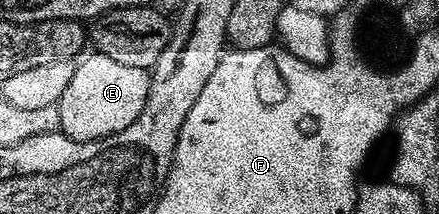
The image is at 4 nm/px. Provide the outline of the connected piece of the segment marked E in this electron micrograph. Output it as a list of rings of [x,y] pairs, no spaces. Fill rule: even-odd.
[[[96,53],[86,54],[81,61],[74,66],[71,82],[67,89],[63,89],[63,97],[59,97],[55,105],[59,109],[61,134],[86,143],[127,129],[127,125],[143,113],[149,92],[149,71],[134,69],[131,65],[123,65],[112,57]]]

